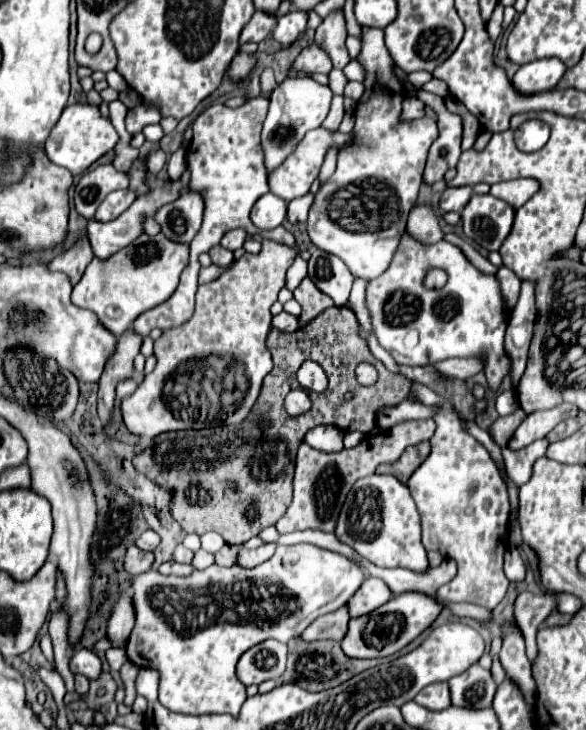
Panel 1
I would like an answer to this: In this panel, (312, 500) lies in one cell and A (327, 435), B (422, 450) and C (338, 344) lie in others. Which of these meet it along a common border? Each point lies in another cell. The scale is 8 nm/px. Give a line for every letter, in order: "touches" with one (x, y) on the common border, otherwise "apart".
A: touches (322, 450)
B: touches (390, 462)
C: touches (292, 483)

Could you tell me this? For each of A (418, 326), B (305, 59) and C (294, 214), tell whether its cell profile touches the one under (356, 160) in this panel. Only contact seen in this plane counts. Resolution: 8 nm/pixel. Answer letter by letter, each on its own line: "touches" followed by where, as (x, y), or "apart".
A: touches (391, 259)
B: apart
C: touches (309, 208)

